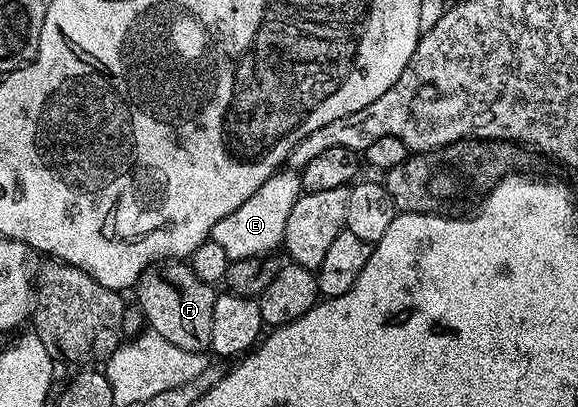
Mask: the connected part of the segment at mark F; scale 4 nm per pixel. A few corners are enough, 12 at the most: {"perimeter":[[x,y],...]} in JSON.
{"perimeter":[[167,259],[138,277],[137,308],[184,351],[209,350],[216,289]]}

